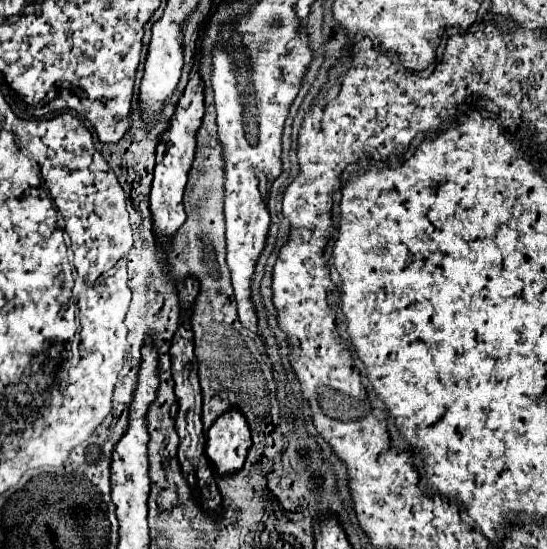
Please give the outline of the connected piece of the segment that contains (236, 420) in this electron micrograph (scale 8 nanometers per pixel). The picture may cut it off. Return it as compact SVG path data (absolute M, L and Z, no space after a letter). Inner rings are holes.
M237 409L223 413L207 433L207 459L219 475L233 475L239 471L249 447L251 433L245 417Z

